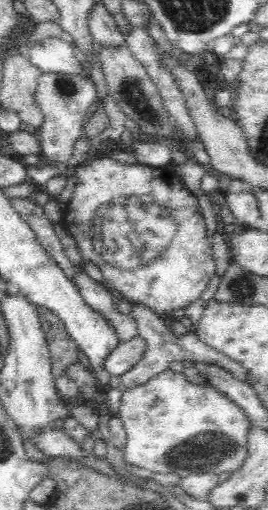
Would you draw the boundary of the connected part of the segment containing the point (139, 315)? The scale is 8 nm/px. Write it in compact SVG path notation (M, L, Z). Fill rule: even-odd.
M130 301L130 304L132 306L130 317L134 318L134 321L137 323L138 336L145 341L147 346L145 347L142 359L140 359L130 371L126 371L126 373L119 375L121 379L120 385L123 390L146 383L149 379L152 379L152 377L156 377L158 373L162 373L162 371L166 371L166 369L170 368L170 363L174 363L174 361L182 362L183 359L187 359L190 363L206 362L207 364L217 365L230 372L232 377L251 385L251 379L249 379L249 374L246 369L244 369L238 362L213 350L203 341L200 341L194 330L188 331L183 336L176 337L173 330L168 326L165 317L161 317L159 314L154 313L154 311L148 309L141 303L133 303Z

